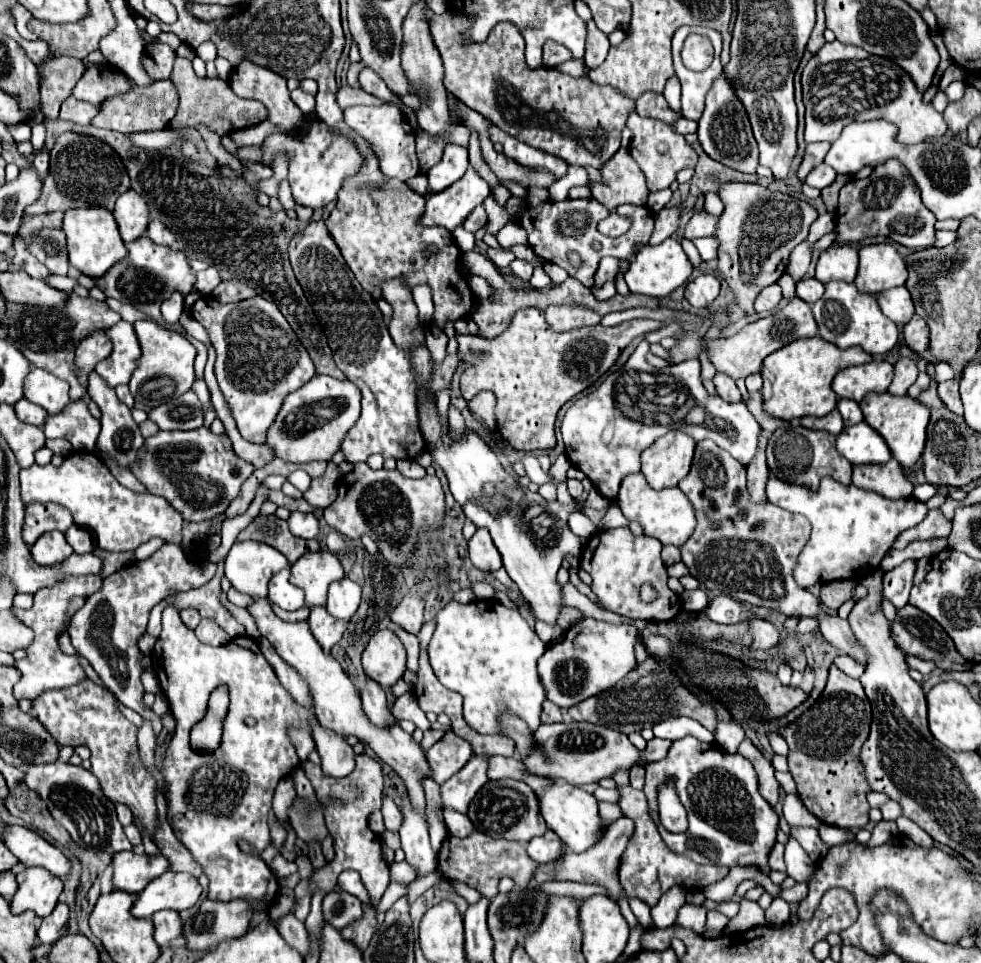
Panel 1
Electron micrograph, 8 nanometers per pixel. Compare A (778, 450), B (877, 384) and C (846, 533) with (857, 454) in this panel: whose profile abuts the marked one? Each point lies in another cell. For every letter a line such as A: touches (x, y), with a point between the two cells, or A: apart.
A: touches (840, 454)
B: apart
C: apart

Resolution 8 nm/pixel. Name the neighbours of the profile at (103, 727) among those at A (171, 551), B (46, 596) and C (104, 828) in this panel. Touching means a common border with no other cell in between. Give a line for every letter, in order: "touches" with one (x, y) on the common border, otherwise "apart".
A: touches (112, 693)
B: touches (59, 688)
C: touches (101, 788)

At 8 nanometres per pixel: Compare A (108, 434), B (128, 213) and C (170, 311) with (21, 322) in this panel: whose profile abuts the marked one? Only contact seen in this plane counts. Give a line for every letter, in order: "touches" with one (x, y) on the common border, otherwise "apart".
A: touches (86, 392)
B: apart
C: apart

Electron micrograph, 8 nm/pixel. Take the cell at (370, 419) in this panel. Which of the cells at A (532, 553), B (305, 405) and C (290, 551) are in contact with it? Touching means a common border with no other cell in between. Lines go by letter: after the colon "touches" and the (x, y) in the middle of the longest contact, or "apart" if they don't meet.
A: touches (420, 426)
B: touches (360, 409)
C: apart

